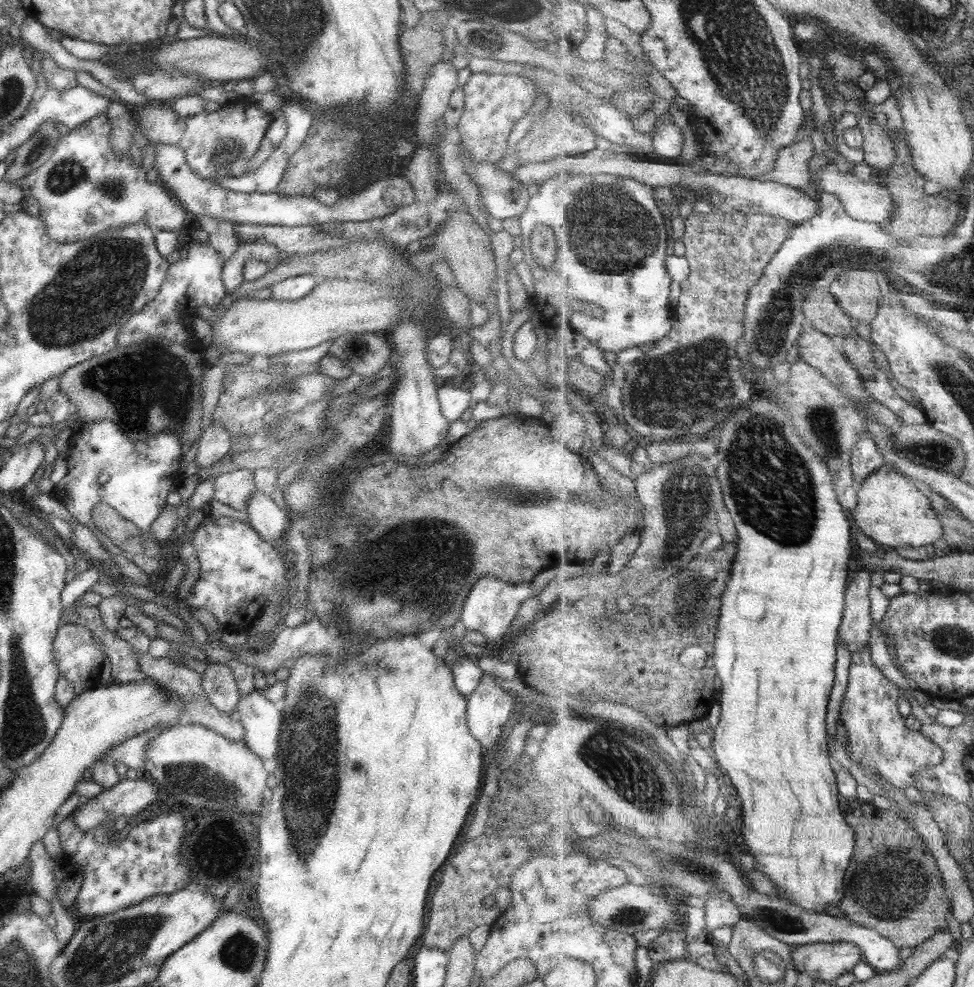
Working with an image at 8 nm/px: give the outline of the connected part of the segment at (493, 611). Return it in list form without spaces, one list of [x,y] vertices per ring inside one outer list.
[[[494,576],[478,578],[468,590],[463,606],[459,611],[459,622],[467,631],[477,631],[483,636],[485,644],[495,644],[503,634],[509,634],[511,621],[515,617],[519,605],[535,593],[540,593],[531,583],[511,584]]]

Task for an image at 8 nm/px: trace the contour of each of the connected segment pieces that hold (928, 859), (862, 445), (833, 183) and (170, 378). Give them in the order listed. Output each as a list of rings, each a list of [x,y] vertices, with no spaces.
[[[861,801],[848,803],[847,825],[855,828],[855,856],[847,870],[846,895],[838,902],[844,916],[861,926],[876,930],[884,938],[891,940],[899,949],[919,947],[933,938],[938,932],[949,929],[949,916],[952,902],[948,896],[943,872],[939,869],[931,850],[918,830],[909,827],[909,822],[894,809],[881,810],[873,804]]]
[[[863,433],[855,443],[854,450],[851,451],[852,472],[857,487],[879,471],[885,465],[885,459],[876,442]]]
[[[832,162],[827,163],[824,167],[821,166],[820,170],[815,176],[819,184],[818,191],[836,194],[852,217],[863,222],[882,226],[886,226],[892,220],[892,216],[896,211],[893,193],[878,179],[863,181],[856,178],[851,172],[843,175]]]
[[[151,337],[151,339],[147,339],[145,341],[139,342],[139,344],[128,345],[127,347],[117,347],[109,350],[107,353],[104,353],[100,356],[93,356],[89,358],[89,360],[85,360],[80,364],[75,364],[75,366],[71,366],[71,368],[67,368],[65,373],[62,373],[58,378],[58,386],[57,390],[61,391],[67,399],[69,399],[70,403],[75,407],[76,414],[78,414],[78,418],[83,423],[98,421],[98,420],[110,420],[113,424],[115,424],[115,430],[117,434],[125,436],[127,438],[127,442],[131,441],[141,441],[143,439],[149,438],[149,436],[154,435],[159,431],[173,431],[179,439],[180,447],[182,450],[182,454],[185,454],[187,450],[189,450],[189,446],[191,444],[195,444],[198,440],[198,436],[200,435],[201,429],[201,399],[202,394],[200,390],[200,385],[198,384],[198,378],[201,376],[201,366],[199,362],[200,356],[189,353],[187,350],[183,349],[182,345],[173,344],[171,341],[167,341],[167,339],[163,339],[162,337]]]

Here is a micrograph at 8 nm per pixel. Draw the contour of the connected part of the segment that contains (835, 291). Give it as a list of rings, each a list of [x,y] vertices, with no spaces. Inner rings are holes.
[[[848,270],[828,291],[852,320],[869,325],[877,316],[878,300],[884,296],[871,270]]]

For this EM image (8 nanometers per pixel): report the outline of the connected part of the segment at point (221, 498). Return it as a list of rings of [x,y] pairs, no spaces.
[[[233,470],[213,478],[212,482],[213,500],[240,511],[251,493],[256,490],[252,472],[249,470]]]

